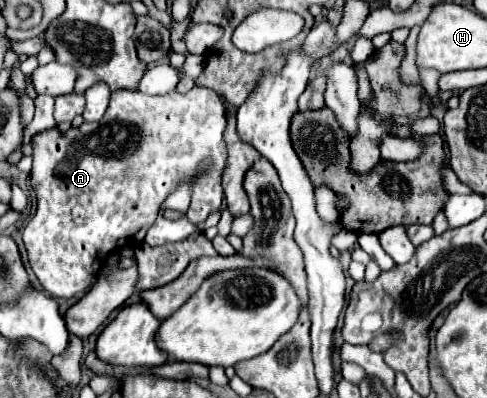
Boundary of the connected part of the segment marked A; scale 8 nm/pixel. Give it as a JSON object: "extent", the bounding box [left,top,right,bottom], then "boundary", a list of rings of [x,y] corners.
{"extent":[23,87,227,297],"boundary":[[[193,87],[191,91],[187,93],[179,93],[177,89],[169,91],[167,95],[157,95],[157,97],[149,97],[149,95],[143,95],[141,91],[115,91],[111,93],[111,103],[103,115],[101,121],[97,123],[83,123],[79,129],[69,129],[67,133],[59,133],[59,129],[49,129],[49,131],[43,131],[39,135],[33,137],[33,169],[31,169],[31,187],[35,189],[35,195],[37,195],[37,211],[33,215],[33,219],[27,223],[25,231],[23,231],[23,241],[25,241],[25,247],[27,247],[27,253],[29,253],[29,263],[31,263],[31,269],[33,273],[37,275],[39,283],[43,285],[43,289],[51,295],[51,297],[75,297],[75,295],[81,295],[85,293],[93,283],[95,283],[95,275],[101,271],[103,263],[107,261],[109,253],[115,251],[117,247],[123,247],[123,245],[131,245],[139,233],[145,233],[153,221],[157,219],[157,213],[159,213],[159,207],[163,203],[163,199],[167,197],[167,191],[171,191],[171,187],[175,187],[175,183],[179,183],[179,175],[185,175],[185,173],[193,173],[191,167],[197,167],[197,163],[201,163],[201,159],[205,157],[211,157],[215,161],[215,167],[213,171],[209,173],[203,173],[199,181],[195,181],[195,191],[193,191],[193,199],[191,199],[191,207],[189,207],[189,219],[191,223],[203,223],[213,211],[221,211],[221,205],[223,205],[223,187],[221,187],[221,175],[225,171],[225,165],[223,161],[227,161],[227,149],[225,149],[225,143],[223,143],[223,131],[225,131],[225,109],[223,109],[223,103],[217,99],[217,93],[211,91],[211,89],[203,89],[203,87]]]}

